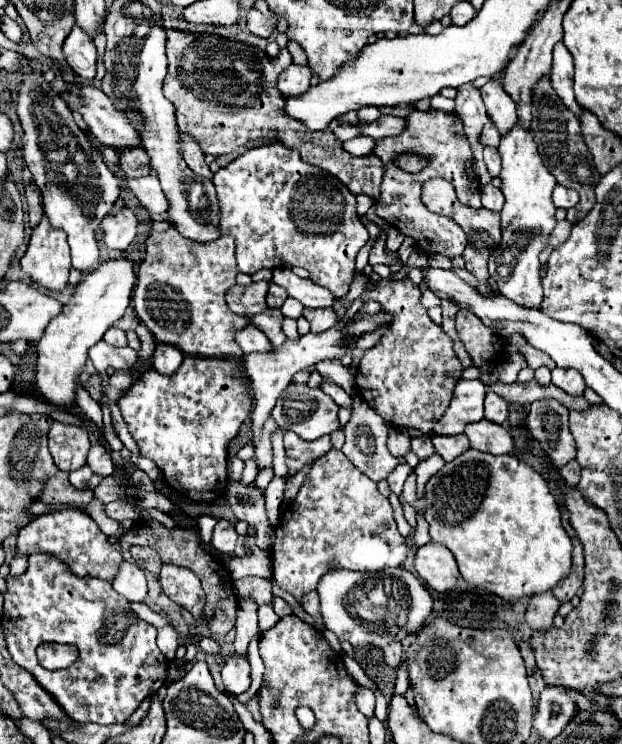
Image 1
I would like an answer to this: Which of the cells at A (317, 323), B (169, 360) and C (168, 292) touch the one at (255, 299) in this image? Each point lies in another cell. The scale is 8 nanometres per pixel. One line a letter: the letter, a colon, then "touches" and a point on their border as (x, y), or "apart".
A: apart
B: apart
C: touches (228, 305)

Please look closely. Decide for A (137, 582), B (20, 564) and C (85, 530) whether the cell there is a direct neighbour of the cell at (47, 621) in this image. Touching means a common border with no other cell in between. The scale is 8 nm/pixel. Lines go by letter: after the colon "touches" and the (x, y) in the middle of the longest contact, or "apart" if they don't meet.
A: touches (119, 593)
B: touches (23, 572)
C: touches (69, 568)

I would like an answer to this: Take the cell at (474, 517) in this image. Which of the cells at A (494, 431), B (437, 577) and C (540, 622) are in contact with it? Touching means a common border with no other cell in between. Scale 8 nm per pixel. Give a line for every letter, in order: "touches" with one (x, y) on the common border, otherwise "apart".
A: touches (490, 452)
B: touches (452, 554)
C: touches (539, 592)

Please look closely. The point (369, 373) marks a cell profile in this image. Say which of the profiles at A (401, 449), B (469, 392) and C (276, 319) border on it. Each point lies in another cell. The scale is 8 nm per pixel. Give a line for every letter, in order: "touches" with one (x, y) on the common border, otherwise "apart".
A: touches (398, 426)
B: touches (447, 406)
C: apart

